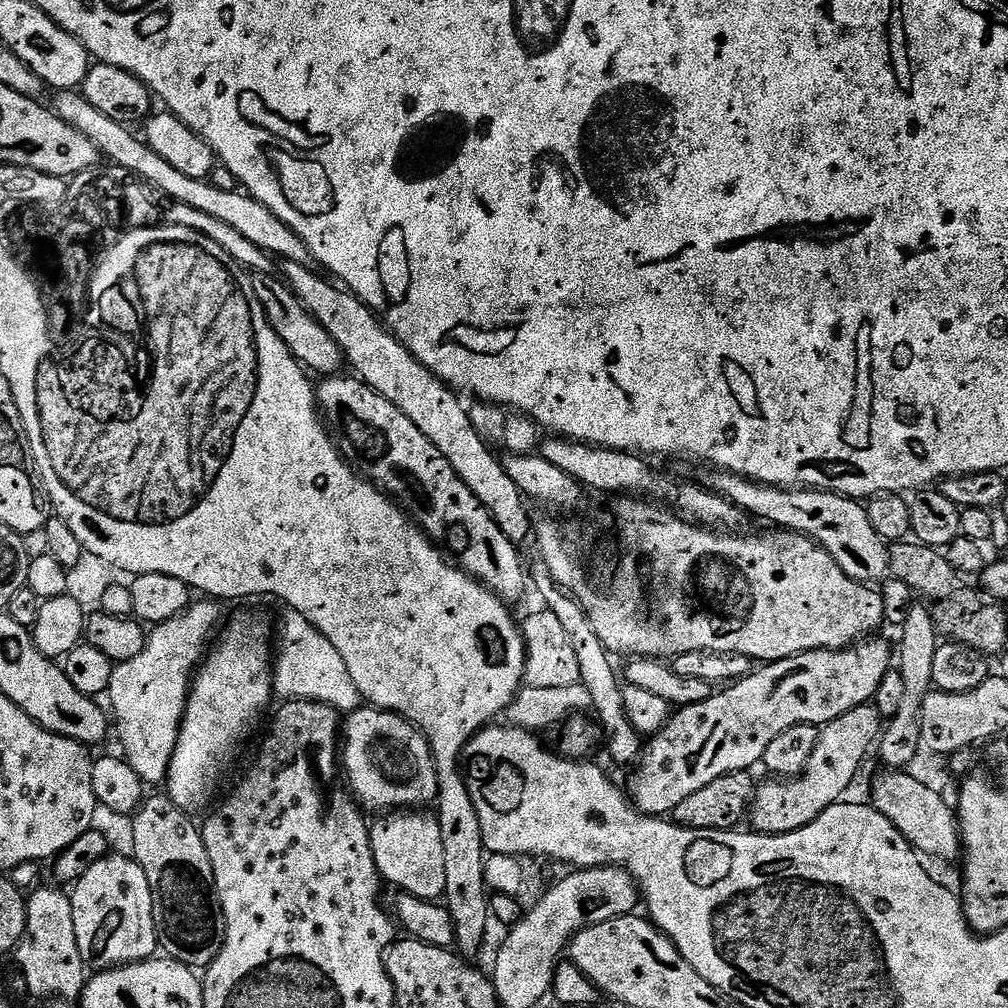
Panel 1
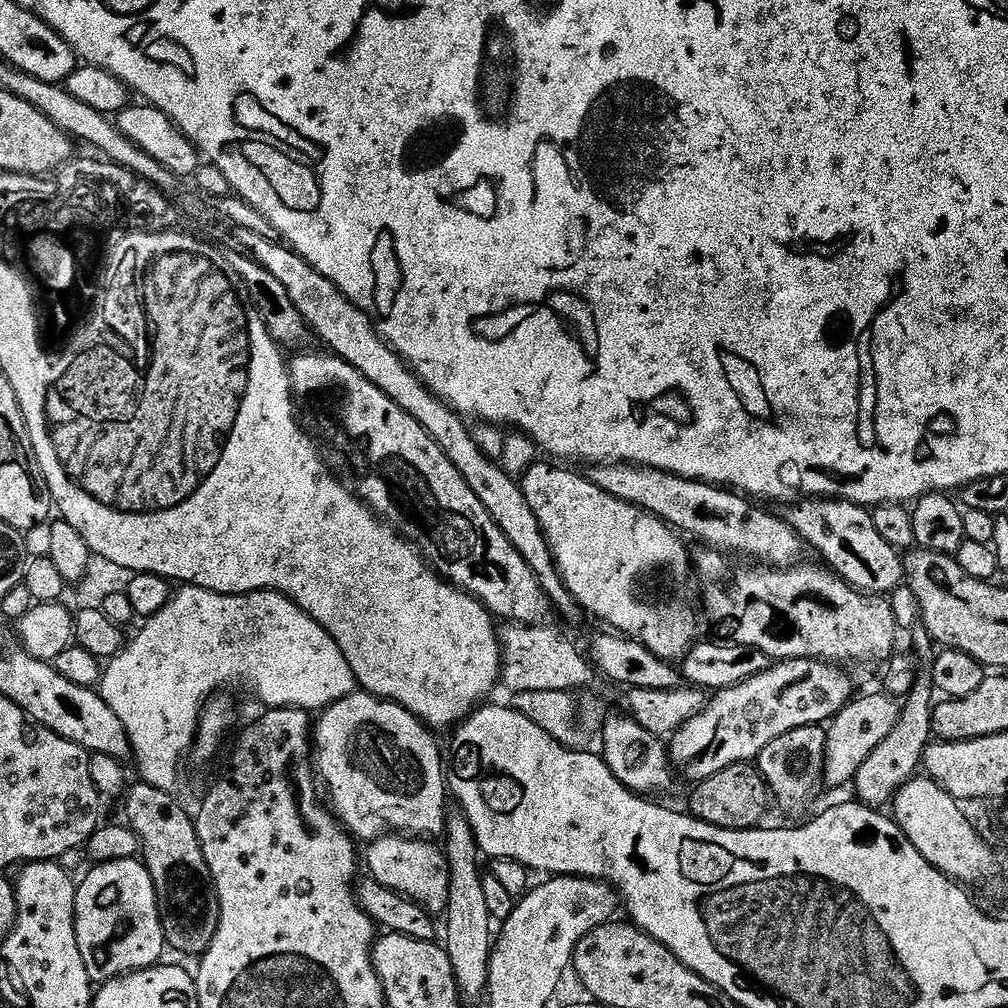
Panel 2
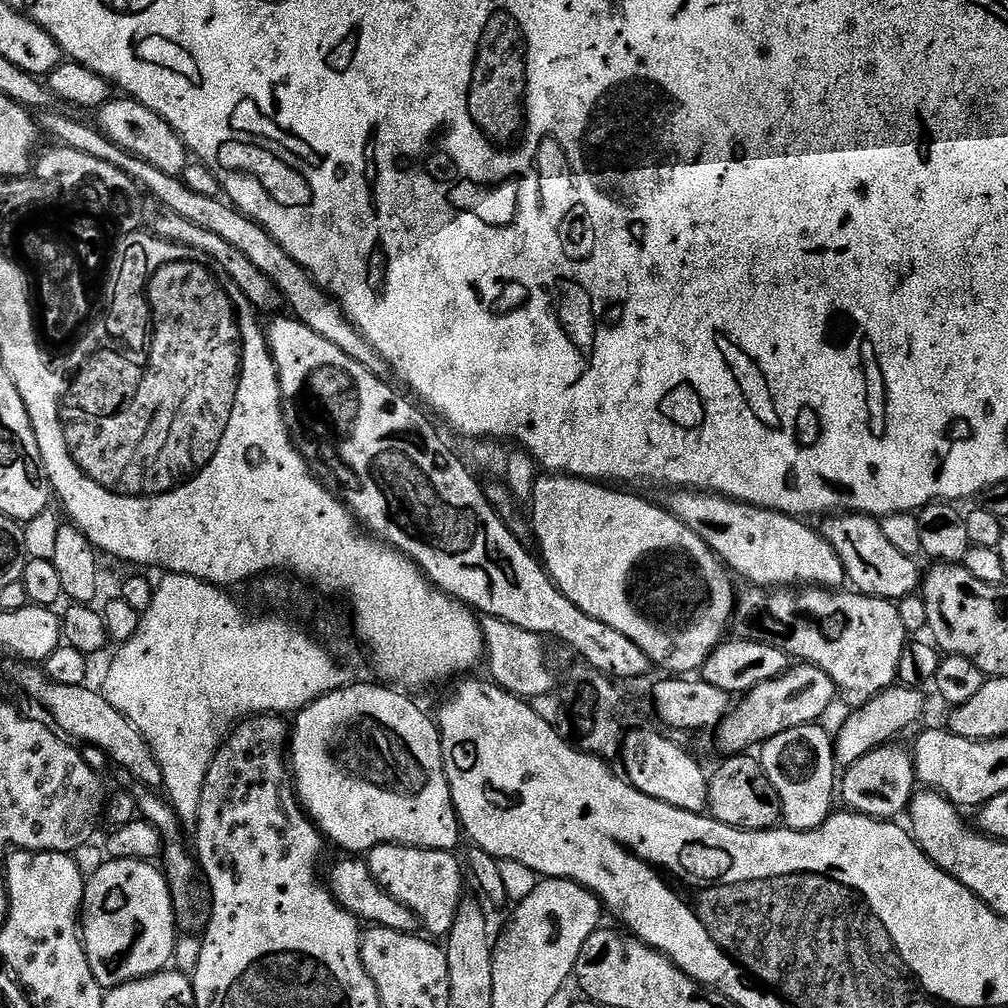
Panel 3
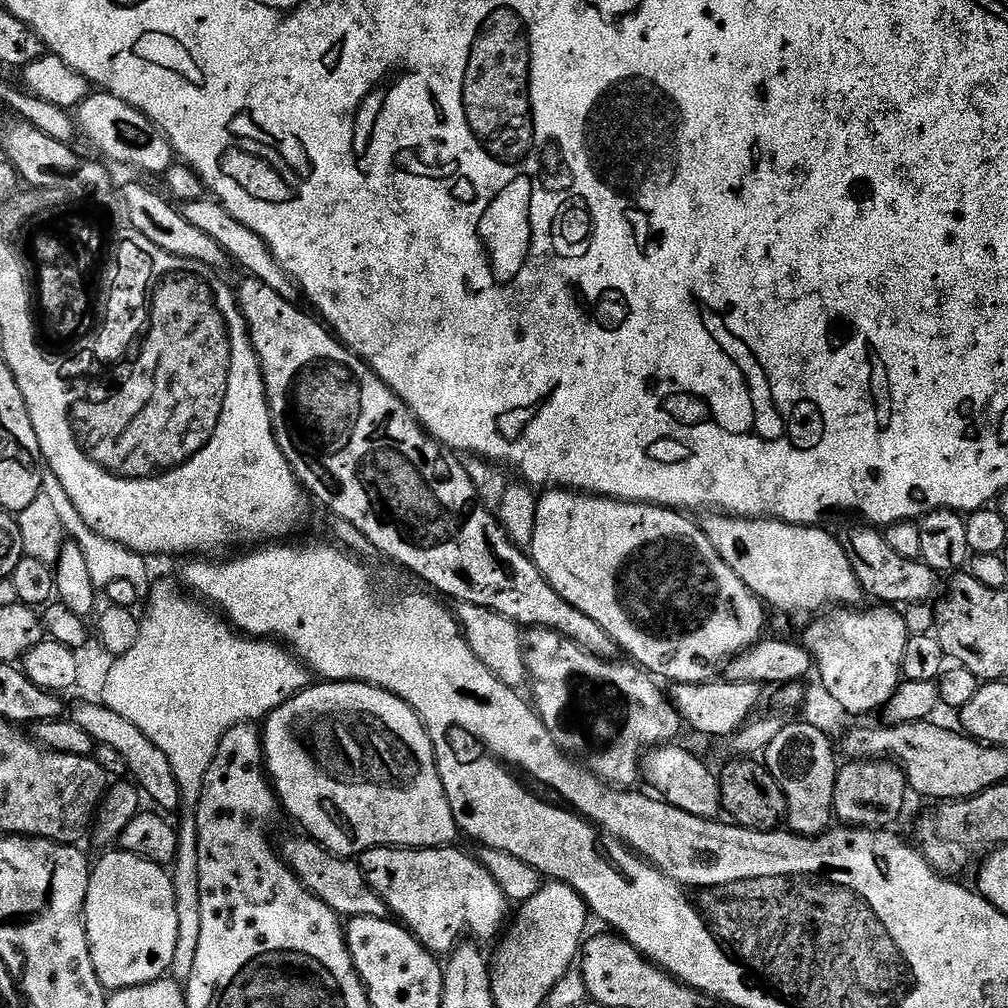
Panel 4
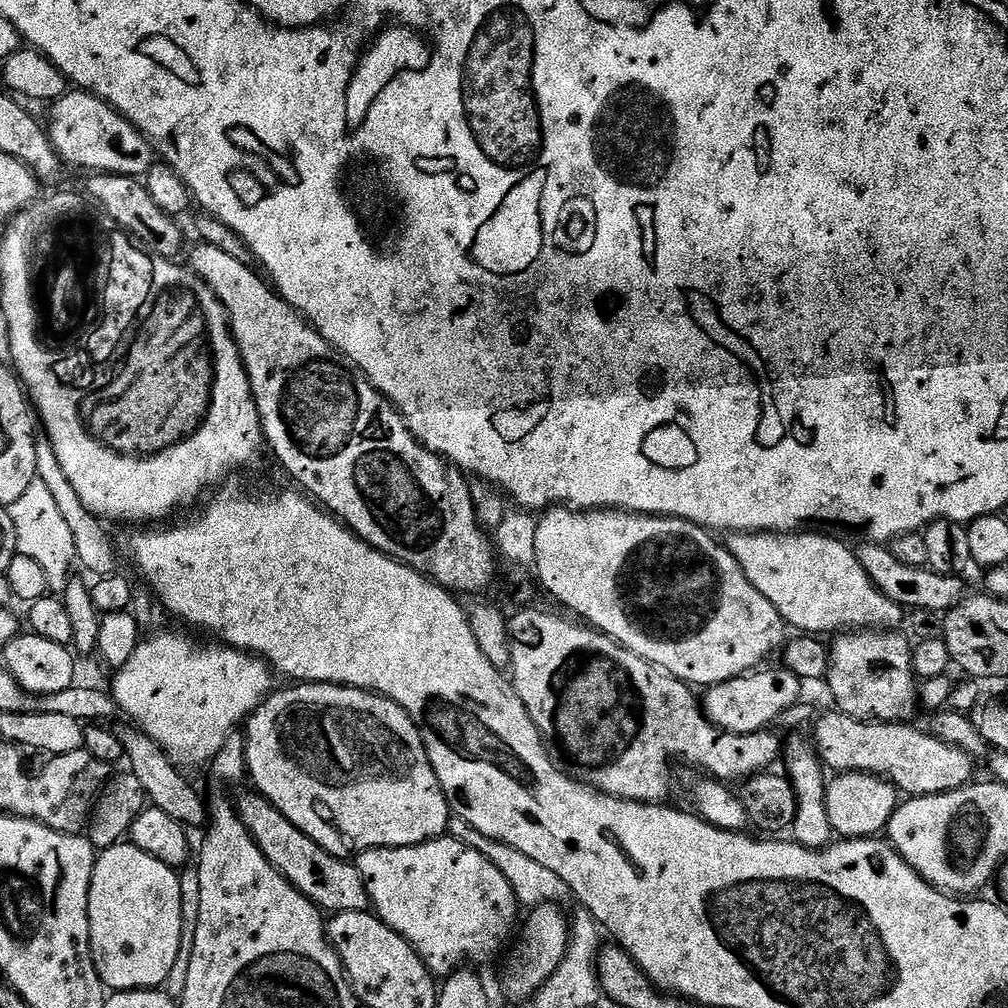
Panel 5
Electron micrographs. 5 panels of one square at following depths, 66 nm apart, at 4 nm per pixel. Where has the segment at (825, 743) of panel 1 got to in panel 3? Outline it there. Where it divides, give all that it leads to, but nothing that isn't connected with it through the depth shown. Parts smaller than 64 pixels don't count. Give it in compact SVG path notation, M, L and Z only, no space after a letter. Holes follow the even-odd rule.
M897 682L891 688L870 698L870 702L860 708L851 709L840 728L840 733L837 731L834 736L837 765L847 766L858 762L858 758L870 754L870 750L895 741L900 738L896 736L902 735L907 728L914 727L924 716L924 696L920 690L919 687Z

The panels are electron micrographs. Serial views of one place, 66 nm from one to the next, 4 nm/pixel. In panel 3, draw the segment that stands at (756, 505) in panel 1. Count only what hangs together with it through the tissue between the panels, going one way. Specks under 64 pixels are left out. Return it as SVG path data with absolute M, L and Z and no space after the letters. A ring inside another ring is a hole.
M832 514L825 520L822 535L838 554L845 577L850 584L852 580L851 587L860 595L898 602L921 587L922 569L913 557L902 554L882 535L879 519L863 514Z

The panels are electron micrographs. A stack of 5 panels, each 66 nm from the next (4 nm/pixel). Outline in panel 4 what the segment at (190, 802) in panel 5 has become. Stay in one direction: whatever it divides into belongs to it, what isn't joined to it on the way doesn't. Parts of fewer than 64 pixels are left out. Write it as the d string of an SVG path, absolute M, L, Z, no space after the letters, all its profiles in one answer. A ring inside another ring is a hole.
M102 702L78 705L74 722L82 730L86 730L86 734L90 734L96 744L110 746L110 750L118 750L118 754L126 758L131 779L147 799L149 796L157 804L153 804L157 809L168 813L181 807L178 782L174 778L174 770L170 770L170 758L166 758L166 754L162 754L162 750L158 750L158 746L154 746L154 742L150 742L150 738L146 738L142 730L138 730L138 726L126 722L122 714L114 714L114 710L110 710Z

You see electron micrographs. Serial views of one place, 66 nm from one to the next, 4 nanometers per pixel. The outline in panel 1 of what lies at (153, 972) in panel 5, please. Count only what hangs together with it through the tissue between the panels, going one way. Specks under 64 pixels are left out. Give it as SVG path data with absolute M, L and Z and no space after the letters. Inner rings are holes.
M109 854L103 860L94 862L94 866L90 866L90 870L86 870L86 874L82 874L79 880L75 881L73 888L76 889L71 889L70 892L78 950L82 954L85 965L92 970L119 968L122 964L136 964L140 960L155 957L158 952L150 882L146 882L146 874L138 867L135 859L125 856Z

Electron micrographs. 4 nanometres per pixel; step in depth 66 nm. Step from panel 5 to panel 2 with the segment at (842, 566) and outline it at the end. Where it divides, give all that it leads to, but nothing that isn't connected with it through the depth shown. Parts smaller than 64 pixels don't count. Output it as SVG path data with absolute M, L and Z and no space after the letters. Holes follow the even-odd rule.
M594 464L586 475L598 490L606 490L606 494L657 516L685 537L693 536L708 544L704 546L709 549L724 554L741 552L764 566L791 566L801 559L800 551L805 551L804 541L788 525L787 519L780 517L779 520L774 513L759 508L764 506L727 487L646 468L643 464Z

